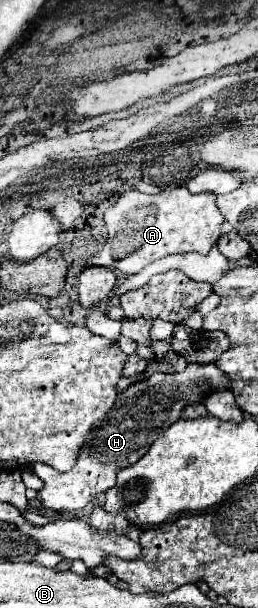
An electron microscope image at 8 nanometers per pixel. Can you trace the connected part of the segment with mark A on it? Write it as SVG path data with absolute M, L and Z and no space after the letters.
M186 187L144 195L126 191L106 211L106 245L102 253L89 257L85 266L114 267L124 275L134 275L148 263L174 253L208 253L220 237L224 215L216 207L214 193L192 195Z

